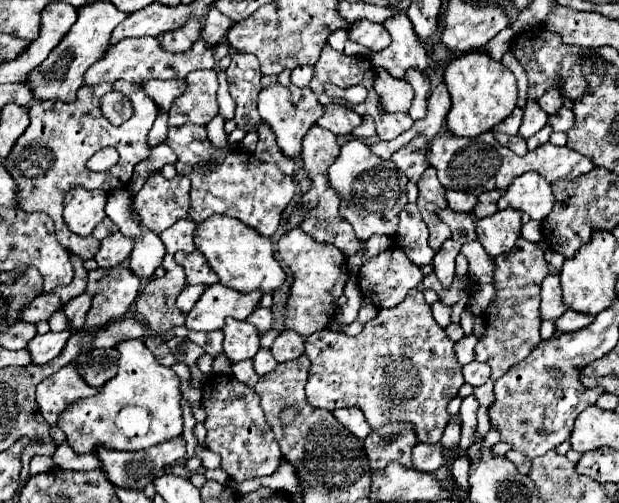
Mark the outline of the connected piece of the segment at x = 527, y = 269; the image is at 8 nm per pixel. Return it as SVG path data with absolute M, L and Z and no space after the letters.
M519 238L511 254L503 254L503 258L495 258L495 264L497 264L497 270L495 270L493 286L497 290L497 298L485 312L487 334L483 338L483 344L479 340L475 348L475 360L491 366L493 380L501 378L511 366L527 358L527 354L535 348L535 342L541 342L539 286L543 278L549 274L549 264L543 258L543 250L525 238Z

